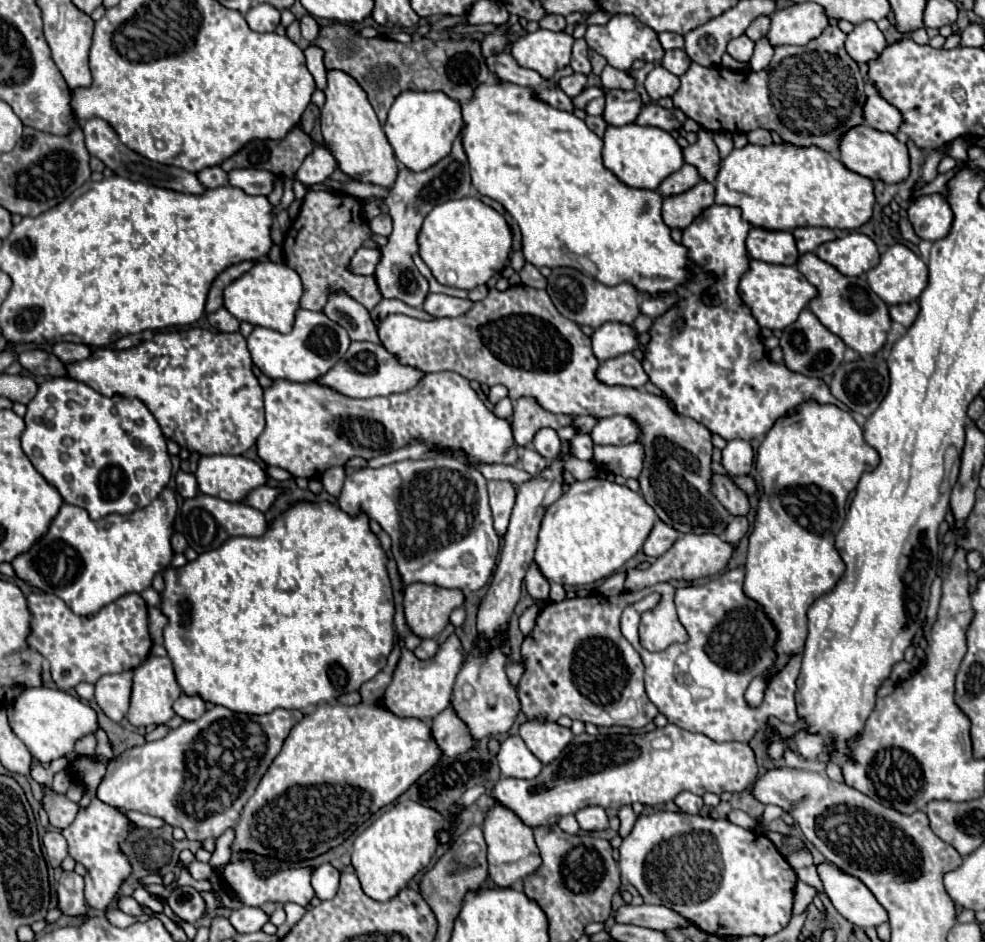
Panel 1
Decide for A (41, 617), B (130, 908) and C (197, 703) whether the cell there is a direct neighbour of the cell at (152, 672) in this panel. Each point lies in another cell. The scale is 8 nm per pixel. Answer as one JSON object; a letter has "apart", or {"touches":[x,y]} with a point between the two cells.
{"A":{"touches":[141,663]},"B":"apart","C":{"touches":[174,702]}}

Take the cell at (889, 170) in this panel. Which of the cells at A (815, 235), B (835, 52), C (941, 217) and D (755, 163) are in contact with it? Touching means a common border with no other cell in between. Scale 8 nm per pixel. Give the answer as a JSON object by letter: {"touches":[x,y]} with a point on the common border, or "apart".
{"A":"apart","B":{"touches":[844,132]},"C":"apart","D":{"touches":[852,170]}}

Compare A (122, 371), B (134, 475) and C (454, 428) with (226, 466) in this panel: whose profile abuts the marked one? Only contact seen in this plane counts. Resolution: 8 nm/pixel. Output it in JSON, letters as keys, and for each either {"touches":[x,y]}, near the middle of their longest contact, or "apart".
{"A":{"touches":[225,454]},"B":"apart","C":{"touches":[259,461]}}

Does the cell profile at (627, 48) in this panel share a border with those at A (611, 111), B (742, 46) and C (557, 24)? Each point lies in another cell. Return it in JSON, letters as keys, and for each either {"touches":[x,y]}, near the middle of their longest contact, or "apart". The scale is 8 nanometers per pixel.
{"A":"apart","B":"apart","C":"apart"}

